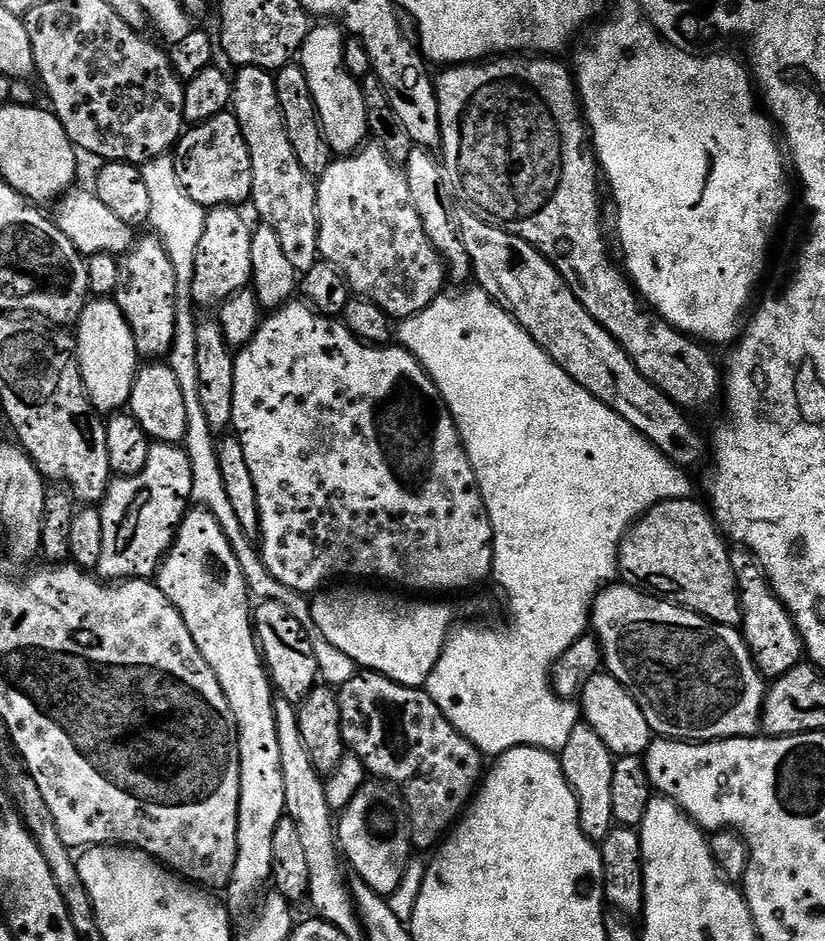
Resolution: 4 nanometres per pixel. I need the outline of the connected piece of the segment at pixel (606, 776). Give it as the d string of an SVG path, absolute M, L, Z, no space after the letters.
M581 722L577 724L574 734L570 734L569 741L558 755L566 782L578 802L580 825L586 838L597 842L604 840L616 824L610 791L614 779L612 751L608 749L606 742L602 742L602 738L598 738L590 725Z

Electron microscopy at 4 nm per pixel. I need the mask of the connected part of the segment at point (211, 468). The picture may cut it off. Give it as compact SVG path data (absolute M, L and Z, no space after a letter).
M171 155L159 156L146 162L140 168L140 173L142 182L146 182L146 191L150 194L148 224L151 231L159 236L166 254L170 254L170 266L174 266L176 275L176 329L170 363L178 378L178 386L182 386L182 398L186 398L188 433L184 435L183 447L188 450L190 466L194 470L192 500L200 503L197 505L203 511L214 514L218 526L222 526L222 534L226 534L234 550L234 558L238 558L238 566L242 566L242 578L246 578L249 593L257 601L273 600L286 606L286 610L290 610L290 614L294 614L294 618L298 618L298 622L302 622L304 628L311 629L313 627L311 603L301 593L292 592L286 586L282 586L282 582L278 582L278 578L274 578L274 574L266 570L259 547L251 537L248 537L246 530L242 530L238 522L238 513L233 510L230 498L226 494L226 482L222 482L222 470L216 453L218 440L206 422L206 414L202 414L202 402L198 402L198 365L194 342L198 316L192 313L192 308L194 309L192 279L194 278L194 254L198 254L198 242L202 242L208 212L202 206L198 206L198 202L194 202L194 198L190 198L186 190L182 190L178 182L176 162Z

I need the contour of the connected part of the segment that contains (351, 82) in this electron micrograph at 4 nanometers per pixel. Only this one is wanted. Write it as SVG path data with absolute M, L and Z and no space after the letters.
M339 27L316 28L309 31L300 47L298 63L306 74L306 82L316 103L316 113L320 116L320 128L333 153L343 158L359 152L369 139L368 119L366 118L366 98L359 79L347 70L345 58L346 36Z

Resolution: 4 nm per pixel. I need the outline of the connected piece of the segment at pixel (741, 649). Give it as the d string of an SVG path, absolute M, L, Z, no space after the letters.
M616 582L603 589L592 604L590 628L600 643L602 664L607 675L614 677L635 698L657 737L703 742L756 736L761 731L766 680L756 668L739 627L714 624L679 604Z

